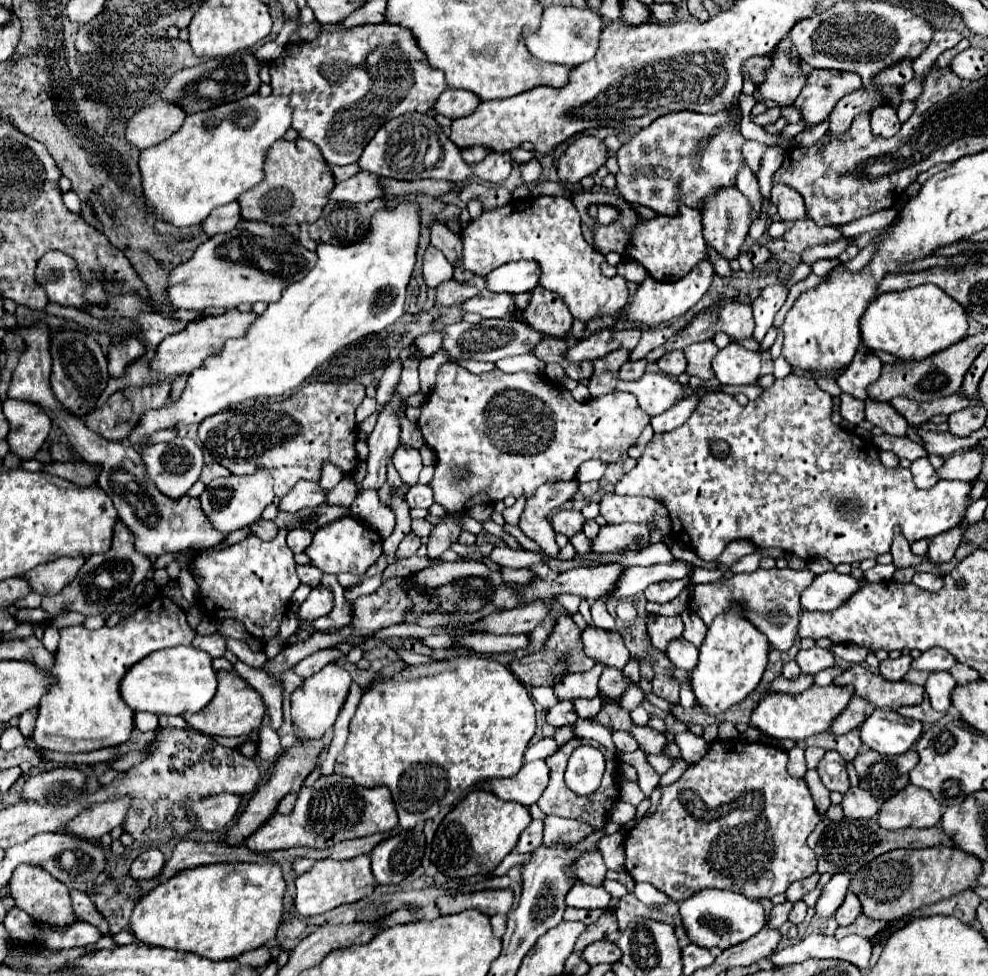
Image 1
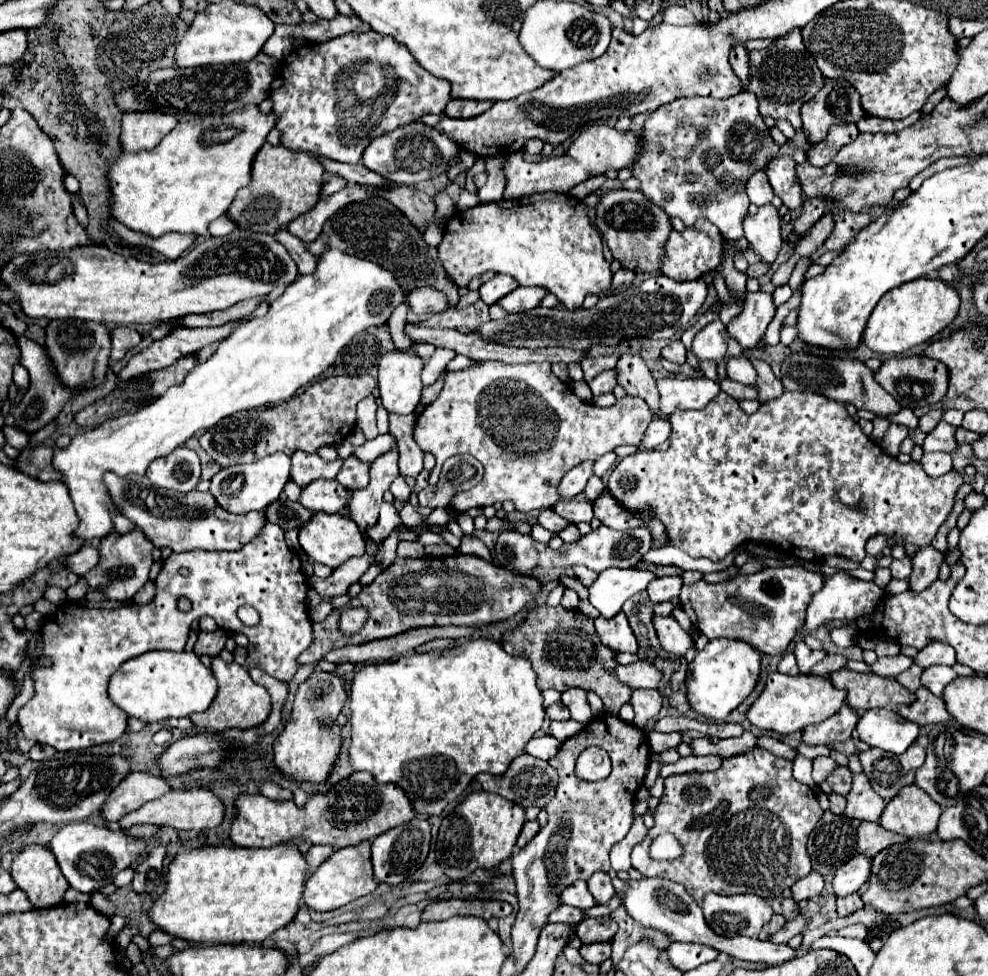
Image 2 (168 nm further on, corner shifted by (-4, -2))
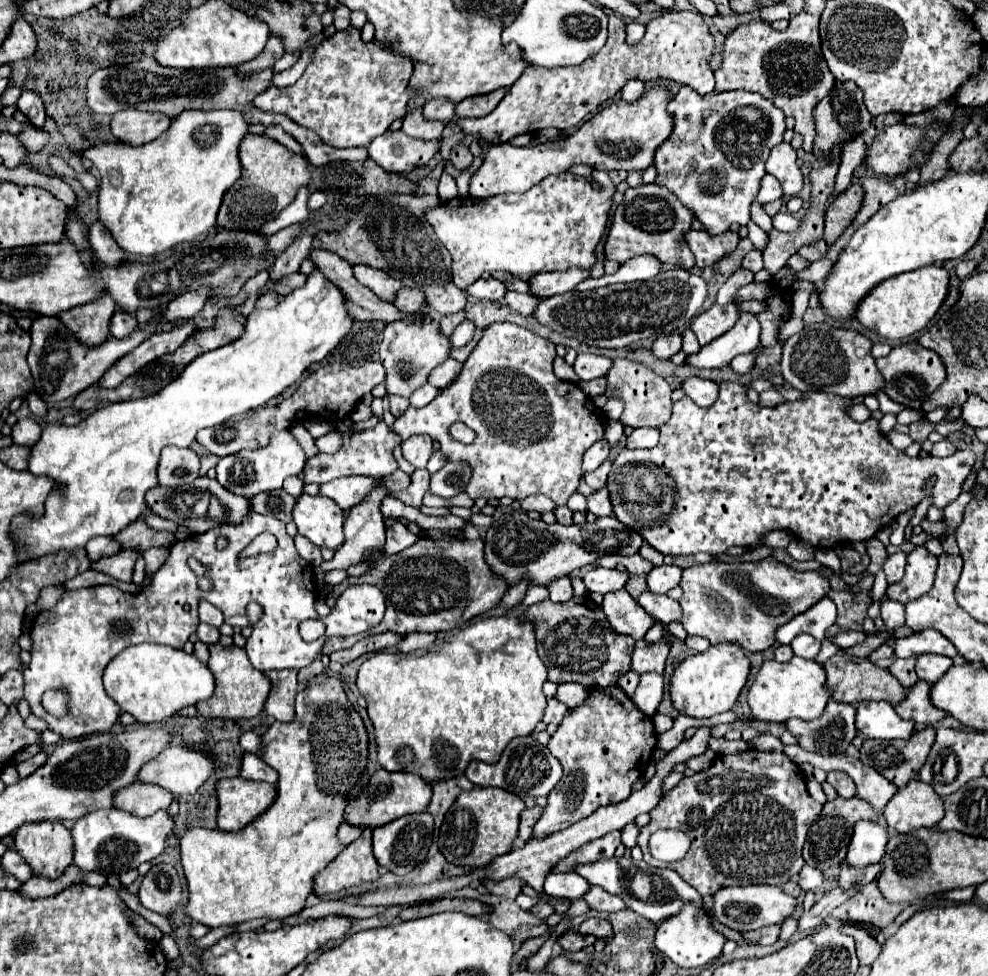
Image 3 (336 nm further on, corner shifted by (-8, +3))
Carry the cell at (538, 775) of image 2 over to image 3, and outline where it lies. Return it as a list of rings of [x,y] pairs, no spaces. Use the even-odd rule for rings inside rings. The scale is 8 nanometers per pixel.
[[[520,736],[520,738],[512,738],[510,744],[504,748],[500,760],[496,764],[486,764],[480,760],[472,760],[468,764],[468,768],[464,770],[466,778],[470,782],[474,782],[476,786],[488,788],[488,786],[496,786],[502,790],[508,790],[520,798],[532,796],[546,796],[562,778],[562,766],[560,762],[546,750],[546,746],[542,746],[534,736]]]

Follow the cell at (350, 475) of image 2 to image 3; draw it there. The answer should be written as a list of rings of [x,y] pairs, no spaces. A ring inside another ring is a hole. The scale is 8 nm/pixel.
[[[344,416],[338,422],[338,432],[342,434],[342,446],[338,452],[334,454],[322,454],[318,452],[316,456],[306,460],[304,466],[304,482],[306,484],[322,484],[322,482],[330,482],[334,478],[342,478],[342,476],[384,476],[384,474],[392,474],[398,468],[398,462],[394,458],[394,448],[402,442],[402,438],[390,430],[390,426],[386,426],[384,420],[380,420],[374,428],[368,430],[352,430],[352,420],[350,416]]]

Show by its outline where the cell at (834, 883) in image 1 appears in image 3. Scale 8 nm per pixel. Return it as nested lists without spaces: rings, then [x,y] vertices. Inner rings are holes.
[[[878,820],[856,822],[846,862],[850,866],[868,866],[872,862],[880,862],[888,844],[886,838],[890,838],[890,834],[882,822]]]

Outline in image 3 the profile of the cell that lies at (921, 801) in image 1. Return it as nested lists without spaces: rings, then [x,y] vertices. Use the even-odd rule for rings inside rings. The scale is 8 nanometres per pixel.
[[[920,780],[908,782],[884,808],[886,826],[902,834],[918,828],[934,828],[942,816],[942,798],[932,790],[932,786]]]

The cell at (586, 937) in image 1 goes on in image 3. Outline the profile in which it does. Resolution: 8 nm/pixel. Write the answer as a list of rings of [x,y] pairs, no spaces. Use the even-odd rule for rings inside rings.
[[[588,918],[578,926],[580,934],[592,934],[596,938],[610,938],[612,936],[612,926],[606,918]]]

